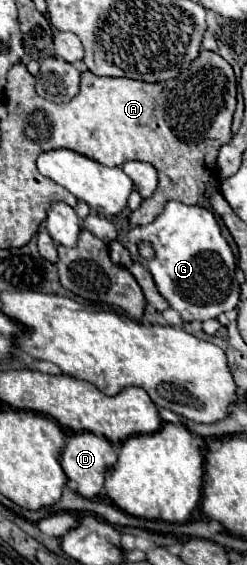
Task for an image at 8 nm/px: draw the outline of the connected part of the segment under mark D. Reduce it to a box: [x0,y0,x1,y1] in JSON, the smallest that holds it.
[61,431,115,497]

